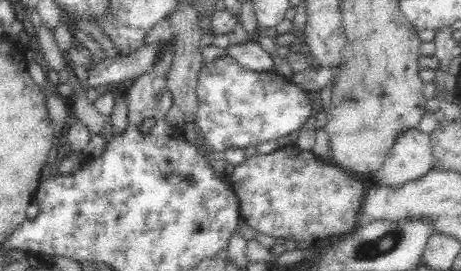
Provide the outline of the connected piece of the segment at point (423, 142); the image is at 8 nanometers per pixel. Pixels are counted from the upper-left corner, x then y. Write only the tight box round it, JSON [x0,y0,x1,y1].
[372,129,433,187]

